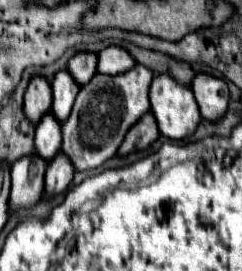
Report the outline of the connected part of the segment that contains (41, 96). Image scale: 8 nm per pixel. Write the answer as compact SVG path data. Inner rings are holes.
M33 78L25 92L25 106L23 106L27 120L37 124L43 118L43 114L49 112L49 102L51 102L51 84L45 78Z

